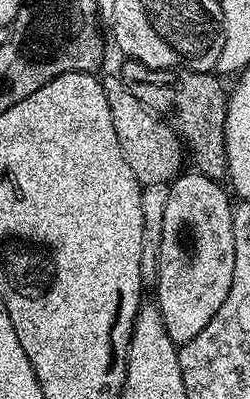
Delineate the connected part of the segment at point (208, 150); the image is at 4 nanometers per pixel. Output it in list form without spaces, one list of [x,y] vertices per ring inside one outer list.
[[[130,60],[122,63],[117,76],[137,96],[141,106],[160,116],[167,116],[171,110],[169,124],[179,135],[186,153],[196,171],[216,180],[227,178],[227,157],[225,156],[225,116],[227,115],[228,87],[218,82],[214,73],[202,74],[196,70],[154,70],[140,62]]]

